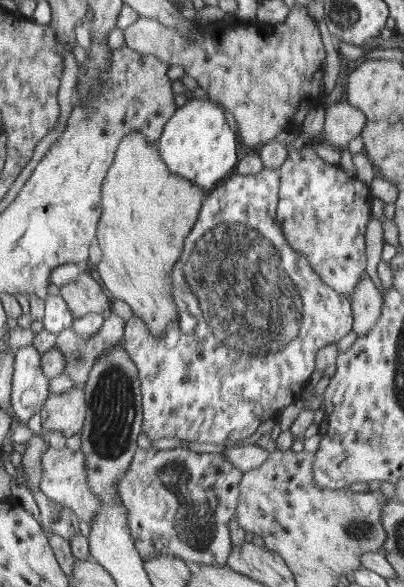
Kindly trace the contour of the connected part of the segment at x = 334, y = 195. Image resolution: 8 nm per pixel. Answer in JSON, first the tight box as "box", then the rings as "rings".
{"box":[276,149,373,296],"rings":[[[292,149],[278,170],[279,202],[276,220],[292,250],[302,254],[320,280],[338,292],[351,296],[367,267],[366,226],[370,220],[373,197],[370,187],[354,175],[347,164],[332,165],[318,157],[314,149]]]}

